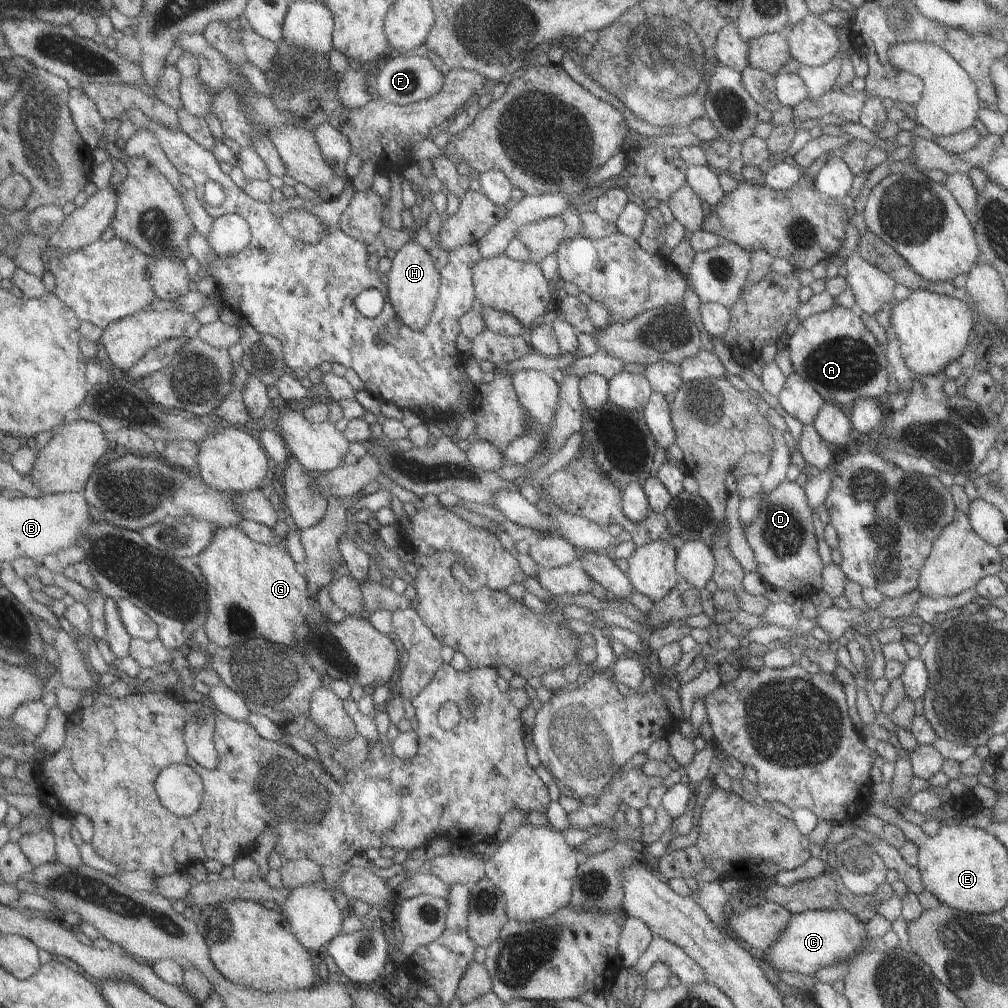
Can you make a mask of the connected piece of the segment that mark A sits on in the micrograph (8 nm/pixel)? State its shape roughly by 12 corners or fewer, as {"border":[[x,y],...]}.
{"border":[[855,308],[808,316],[794,373],[844,405],[887,392],[886,348]]}

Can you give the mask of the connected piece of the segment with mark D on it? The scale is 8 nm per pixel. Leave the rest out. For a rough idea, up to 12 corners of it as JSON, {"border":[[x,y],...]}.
{"border":[[785,479],[743,533],[764,583],[821,591],[803,488]]}

